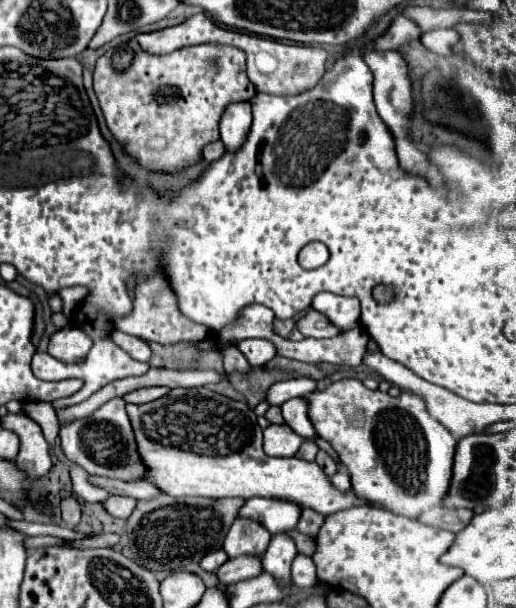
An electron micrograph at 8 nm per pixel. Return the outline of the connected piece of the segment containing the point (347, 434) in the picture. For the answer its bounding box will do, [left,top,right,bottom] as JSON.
[305,379,457,519]

